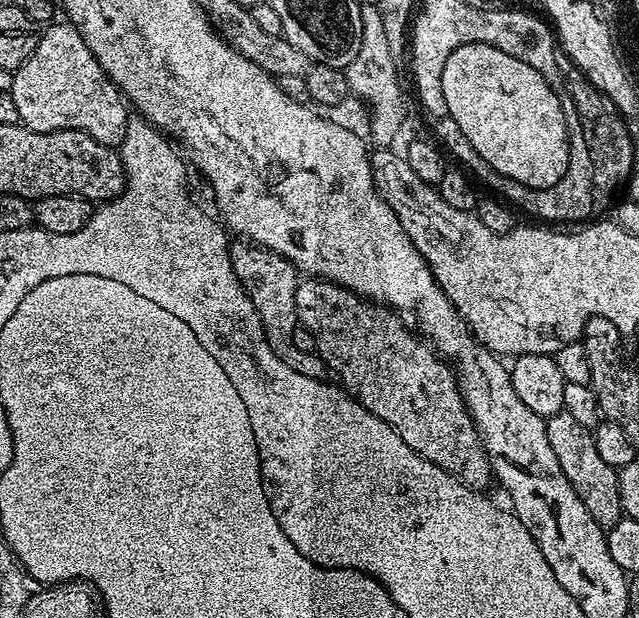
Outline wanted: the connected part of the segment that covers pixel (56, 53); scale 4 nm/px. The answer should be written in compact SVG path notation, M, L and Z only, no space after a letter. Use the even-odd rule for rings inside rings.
M52 22L41 35L34 54L13 71L11 94L18 106L20 123L35 132L78 130L90 134L107 148L116 148L128 133L129 105L109 80L73 24Z

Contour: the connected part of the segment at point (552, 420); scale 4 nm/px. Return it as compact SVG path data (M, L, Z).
M563 411L547 417L546 438L550 440L550 450L554 450L558 458L558 466L562 466L562 474L566 474L566 482L574 486L574 494L578 494L578 498L582 498L582 506L590 510L590 518L594 518L594 522L598 522L605 530L613 528L622 518L617 469L611 468L598 455L592 432L586 426L574 422L574 418Z

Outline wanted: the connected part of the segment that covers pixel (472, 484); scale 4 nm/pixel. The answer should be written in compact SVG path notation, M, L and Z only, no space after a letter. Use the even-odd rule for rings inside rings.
M304 278L296 285L294 316L298 324L314 336L316 355L331 371L333 368L344 379L343 387L348 395L367 412L374 413L382 422L395 428L402 442L410 446L410 450L434 462L434 466L451 472L470 489L484 490L488 483L493 483L492 463L480 445L480 436L472 425L472 416L460 396L453 371L419 335L411 336L404 329L404 324L400 321L403 319L397 313L387 306L377 306L363 296L357 296L347 288L340 288L326 280Z

